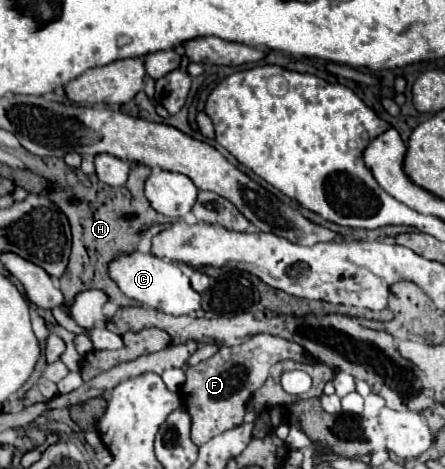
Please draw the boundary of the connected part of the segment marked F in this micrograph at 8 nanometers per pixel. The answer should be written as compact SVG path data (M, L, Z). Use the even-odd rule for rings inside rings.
M255 335L249 339L249 347L221 347L213 357L201 361L187 369L187 381L183 383L183 393L179 393L183 405L191 415L191 439L195 445L203 445L215 435L233 429L243 423L245 403L255 389L259 389L269 369L283 359L293 359L297 363L315 363L315 359L299 343L287 341L277 335Z

